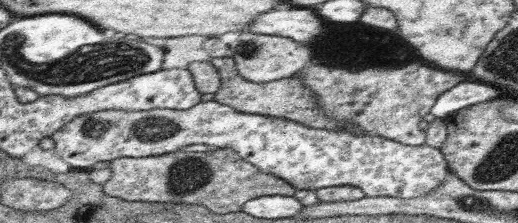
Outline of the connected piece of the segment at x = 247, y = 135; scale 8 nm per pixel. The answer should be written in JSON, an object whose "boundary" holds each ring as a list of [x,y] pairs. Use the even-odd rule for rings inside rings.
{"boundary":[[[213,99],[199,101],[187,110],[109,109],[87,113],[51,133],[50,138],[57,156],[71,168],[80,170],[89,170],[100,160],[157,157],[179,151],[188,144],[205,144],[210,148],[234,150],[245,162],[285,180],[297,190],[347,185],[360,188],[368,197],[415,198],[437,189],[450,172],[442,151],[426,144],[407,146],[385,137],[303,126],[263,114],[245,114]]]}

